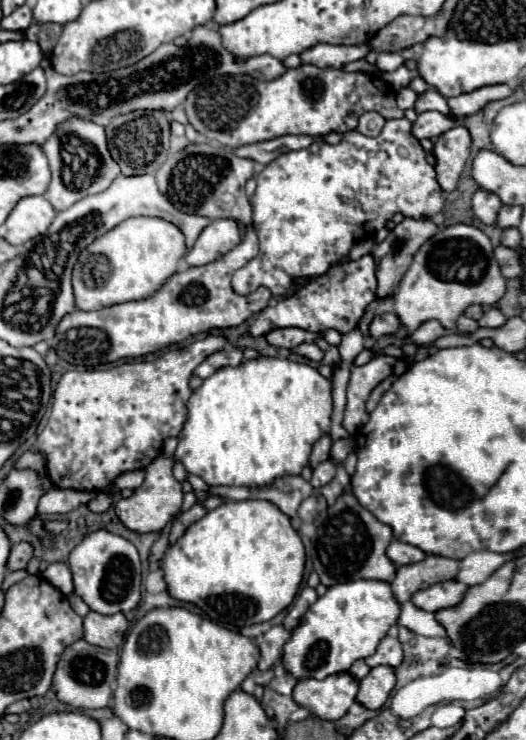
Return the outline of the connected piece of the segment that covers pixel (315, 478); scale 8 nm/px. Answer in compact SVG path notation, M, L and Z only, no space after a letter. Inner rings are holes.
M326 460L326 462L322 462L322 464L318 464L318 466L314 468L314 474L312 474L310 484L312 484L314 488L322 488L324 484L328 484L328 482L334 478L334 472L336 472L336 466L334 466L330 460Z

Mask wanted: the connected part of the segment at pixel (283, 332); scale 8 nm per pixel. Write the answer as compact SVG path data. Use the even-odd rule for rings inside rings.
M278 328L278 330L272 330L270 334L266 334L268 344L272 344L276 348L288 348L288 350L294 350L296 346L300 346L304 342L314 342L316 338L318 338L318 334L312 334L302 328Z

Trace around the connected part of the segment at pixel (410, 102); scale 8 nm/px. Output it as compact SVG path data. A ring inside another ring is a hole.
M400 88L398 90L398 94L396 94L396 100L398 100L398 106L402 108L402 110L408 110L408 108L412 108L414 106L414 102L416 102L416 92L414 90L410 90L410 88Z

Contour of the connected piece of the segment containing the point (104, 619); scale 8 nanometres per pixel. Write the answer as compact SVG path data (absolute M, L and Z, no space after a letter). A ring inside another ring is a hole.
M88 612L84 616L84 640L100 648L118 648L124 640L128 620L124 614L104 616L98 612Z

